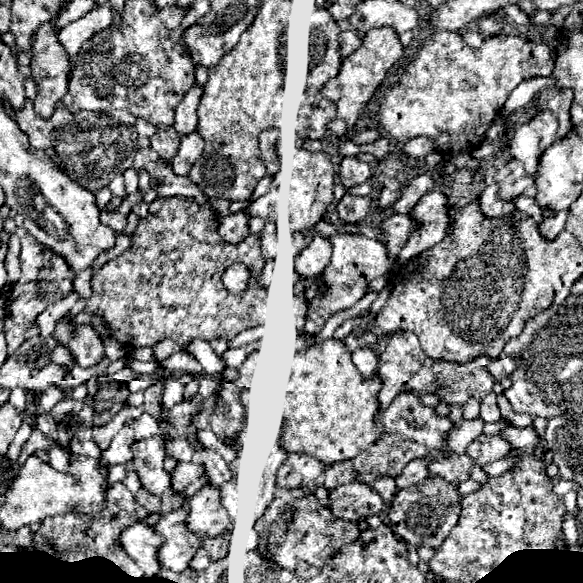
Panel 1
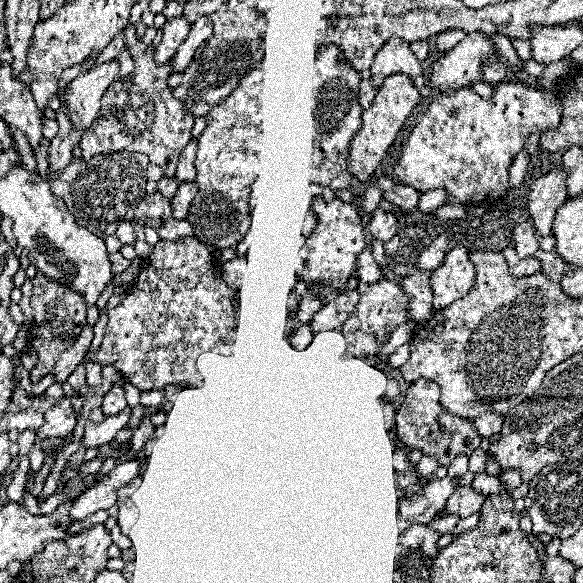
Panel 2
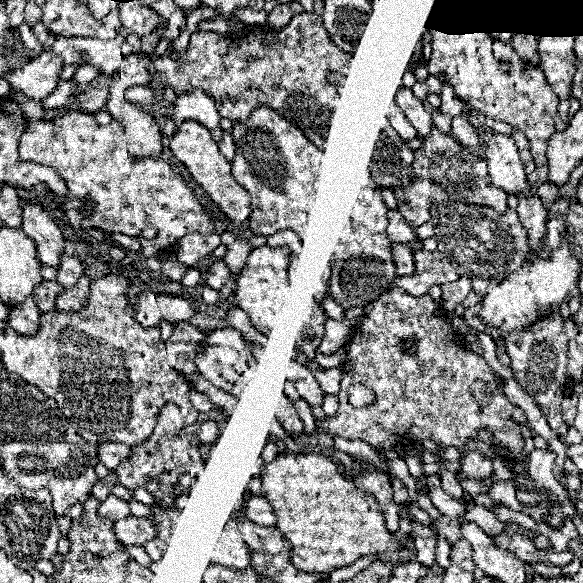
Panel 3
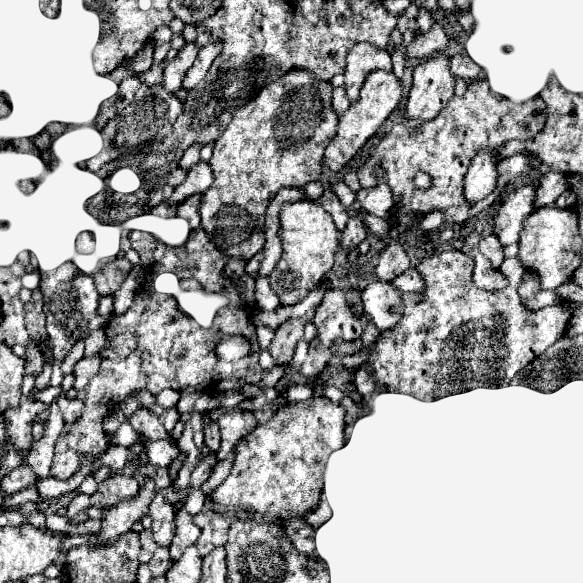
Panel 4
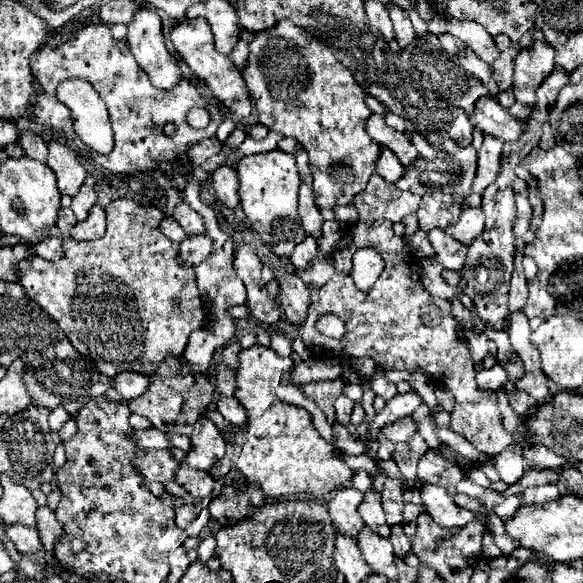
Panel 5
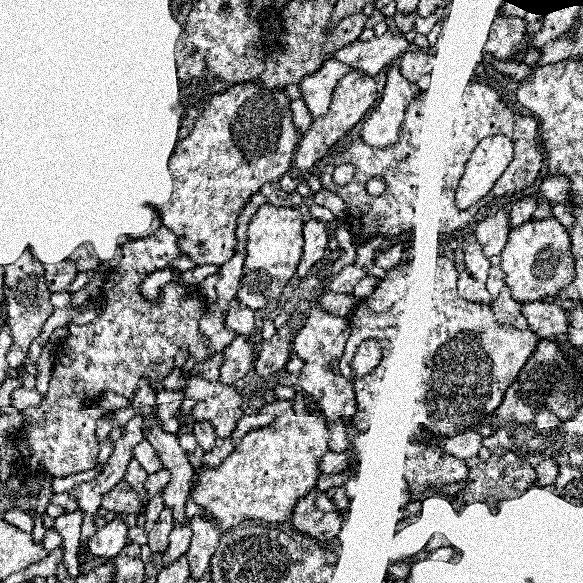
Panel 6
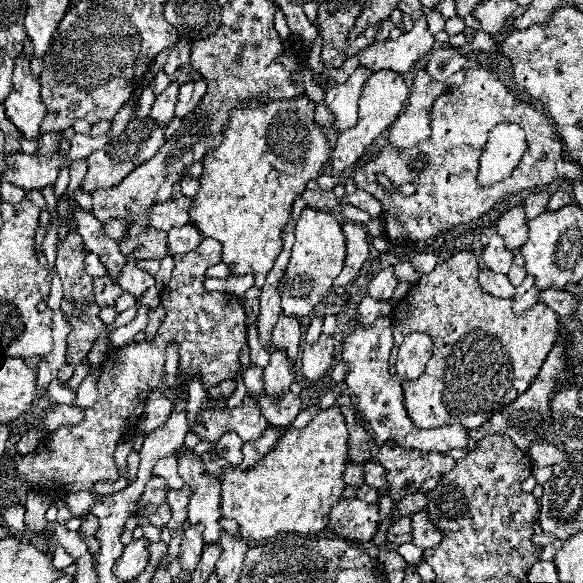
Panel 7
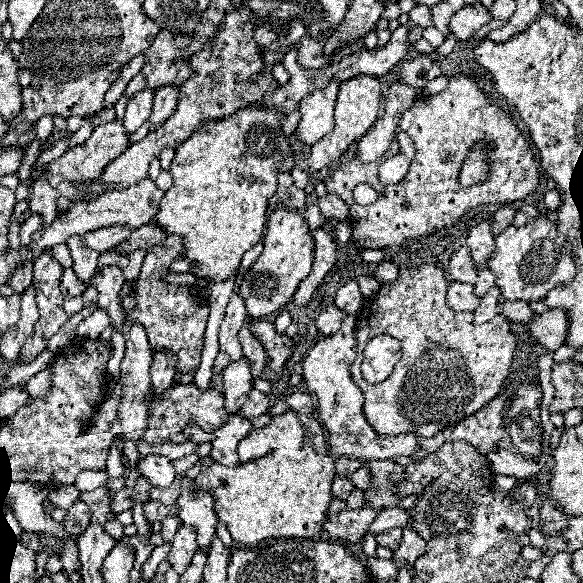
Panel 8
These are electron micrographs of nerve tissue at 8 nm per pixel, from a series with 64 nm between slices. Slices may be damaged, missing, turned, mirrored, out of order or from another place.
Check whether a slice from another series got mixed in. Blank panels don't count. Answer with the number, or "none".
none

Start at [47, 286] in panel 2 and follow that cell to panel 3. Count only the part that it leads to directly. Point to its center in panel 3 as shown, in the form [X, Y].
[537, 357]

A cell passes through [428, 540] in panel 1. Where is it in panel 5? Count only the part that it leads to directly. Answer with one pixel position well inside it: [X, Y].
[198, 484]

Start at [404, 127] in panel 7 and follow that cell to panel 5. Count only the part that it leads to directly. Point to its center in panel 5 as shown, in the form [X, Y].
[144, 36]

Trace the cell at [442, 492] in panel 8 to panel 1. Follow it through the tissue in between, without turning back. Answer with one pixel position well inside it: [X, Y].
[511, 542]

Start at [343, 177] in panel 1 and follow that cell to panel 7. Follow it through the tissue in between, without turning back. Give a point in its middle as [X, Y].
[357, 238]

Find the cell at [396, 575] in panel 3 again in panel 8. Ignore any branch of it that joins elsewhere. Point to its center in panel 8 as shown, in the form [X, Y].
[215, 576]

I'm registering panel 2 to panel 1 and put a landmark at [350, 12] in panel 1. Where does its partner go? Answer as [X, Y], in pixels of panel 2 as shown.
[372, 60]

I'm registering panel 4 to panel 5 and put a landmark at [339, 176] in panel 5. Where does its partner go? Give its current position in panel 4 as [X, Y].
[235, 231]

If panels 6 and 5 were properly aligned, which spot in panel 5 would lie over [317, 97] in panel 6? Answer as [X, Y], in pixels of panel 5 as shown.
[231, 44]

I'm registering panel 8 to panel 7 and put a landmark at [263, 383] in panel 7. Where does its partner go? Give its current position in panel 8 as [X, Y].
[227, 379]

